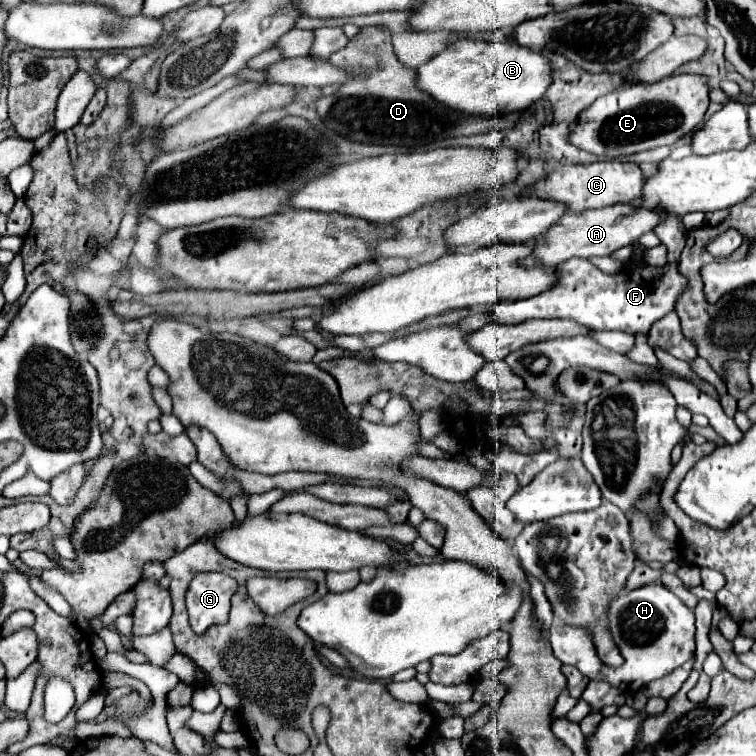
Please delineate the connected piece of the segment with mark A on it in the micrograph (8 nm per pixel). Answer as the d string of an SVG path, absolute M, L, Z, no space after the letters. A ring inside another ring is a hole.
M614 204L606 208L590 208L586 212L568 212L556 224L556 228L546 234L544 240L536 240L538 244L538 260L542 264L562 264L574 256L590 258L590 256L610 256L614 250L622 246L636 244L642 234L654 230L658 224L668 220L670 214L658 206L638 206L638 204Z

